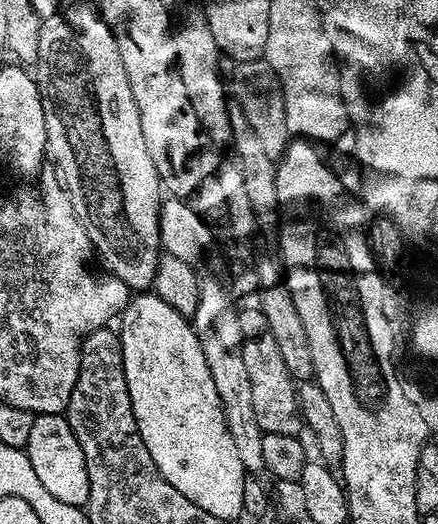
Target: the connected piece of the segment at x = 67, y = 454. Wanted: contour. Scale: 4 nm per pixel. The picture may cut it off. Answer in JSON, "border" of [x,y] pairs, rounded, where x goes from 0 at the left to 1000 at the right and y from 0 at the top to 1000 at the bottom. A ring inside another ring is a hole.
{"border":[[[142,790],[84,792],[55,857],[73,878],[73,893],[82,893],[82,908],[91,908],[91,924],[100,924],[100,931],[110,931],[128,954],[194,968],[201,954],[201,893],[192,885],[183,840],[174,840],[174,824],[164,824],[151,796]]]}

